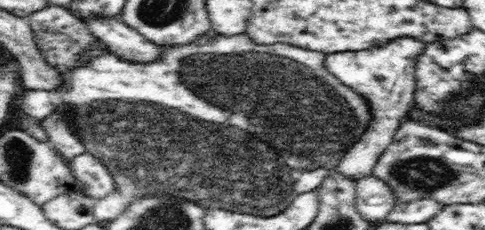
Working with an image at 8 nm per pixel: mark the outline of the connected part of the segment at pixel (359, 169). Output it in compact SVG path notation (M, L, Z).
M397 38L387 42L385 46L379 46L375 50L363 50L363 52L341 52L341 54L329 54L325 60L325 66L331 74L335 74L345 86L353 88L355 92L363 94L371 106L371 126L361 136L361 140L343 156L341 164L336 172L340 172L345 178L359 181L372 174L373 168L379 156L391 144L395 130L401 126L403 116L407 116L407 110L413 104L413 92L415 92L415 66L417 58L425 50L425 42L413 40L413 38Z

